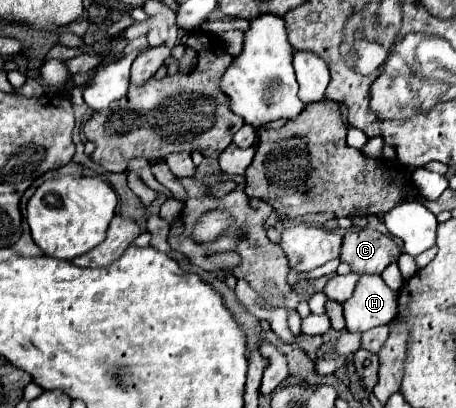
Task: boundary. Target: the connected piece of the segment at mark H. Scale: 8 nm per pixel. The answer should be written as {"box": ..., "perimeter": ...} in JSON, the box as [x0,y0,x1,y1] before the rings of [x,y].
{"box":[343,274,399,332],"perimeter":[[[363,274],[353,296],[343,304],[349,332],[365,332],[389,324],[397,316],[399,290],[391,290],[381,274]]]}

